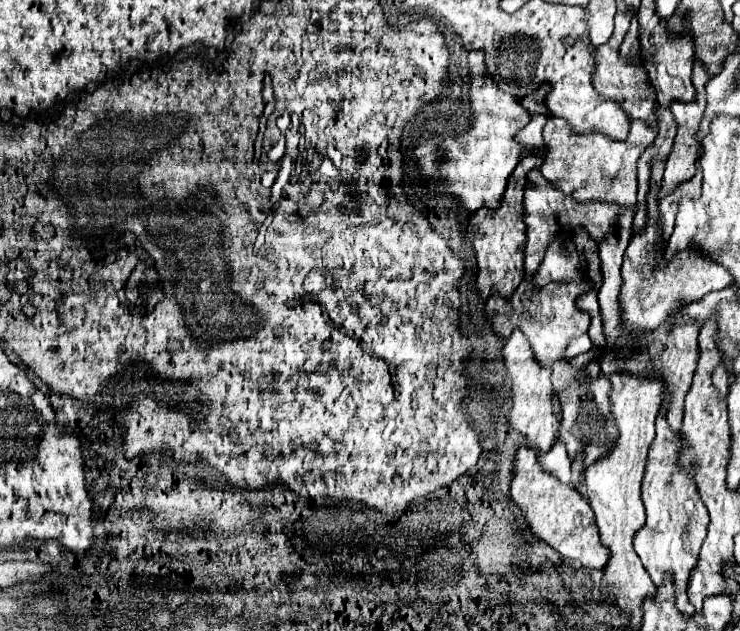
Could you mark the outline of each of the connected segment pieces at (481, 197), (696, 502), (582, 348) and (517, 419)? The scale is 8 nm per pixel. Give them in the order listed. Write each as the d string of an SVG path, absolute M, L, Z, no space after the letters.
M471 51L467 55L467 61L469 105L473 115L469 129L455 135L425 131L413 149L413 157L419 175L427 179L425 187L429 191L451 195L461 209L473 213L481 207L499 207L501 195L507 187L507 179L521 157L521 147L513 143L513 135L521 127L525 127L525 121L529 121L529 111L519 105L517 97L503 93L495 87L495 81L485 71L481 51Z
M663 409L663 413L657 417L657 435L647 453L641 485L641 501L647 513L647 521L635 533L633 547L657 587L663 583L665 575L673 577L677 609L683 615L693 615L695 607L687 599L687 579L693 565L697 563L697 555L705 539L707 511L697 495L697 487L693 487L693 479L689 479L689 475L681 475L681 471L673 467L673 455L677 455L677 439L681 439L681 433L673 433L669 429Z
M583 333L581 337L569 341L569 345L567 345L567 349L565 349L565 359L571 359L571 357L575 357L575 355L579 355L579 353L587 353L589 349L591 349L589 335Z
M515 331L509 341L503 347L503 363L509 369L509 377L511 377L511 411L509 411L509 425L513 429L517 429L521 435L527 437L529 443L535 445L537 455L545 455L551 445L553 439L557 435L559 429L559 419L561 415L553 415L551 409L551 395L553 395L553 387L551 387L551 371L541 367L539 363L535 363L533 359L533 351L527 343L527 339Z

